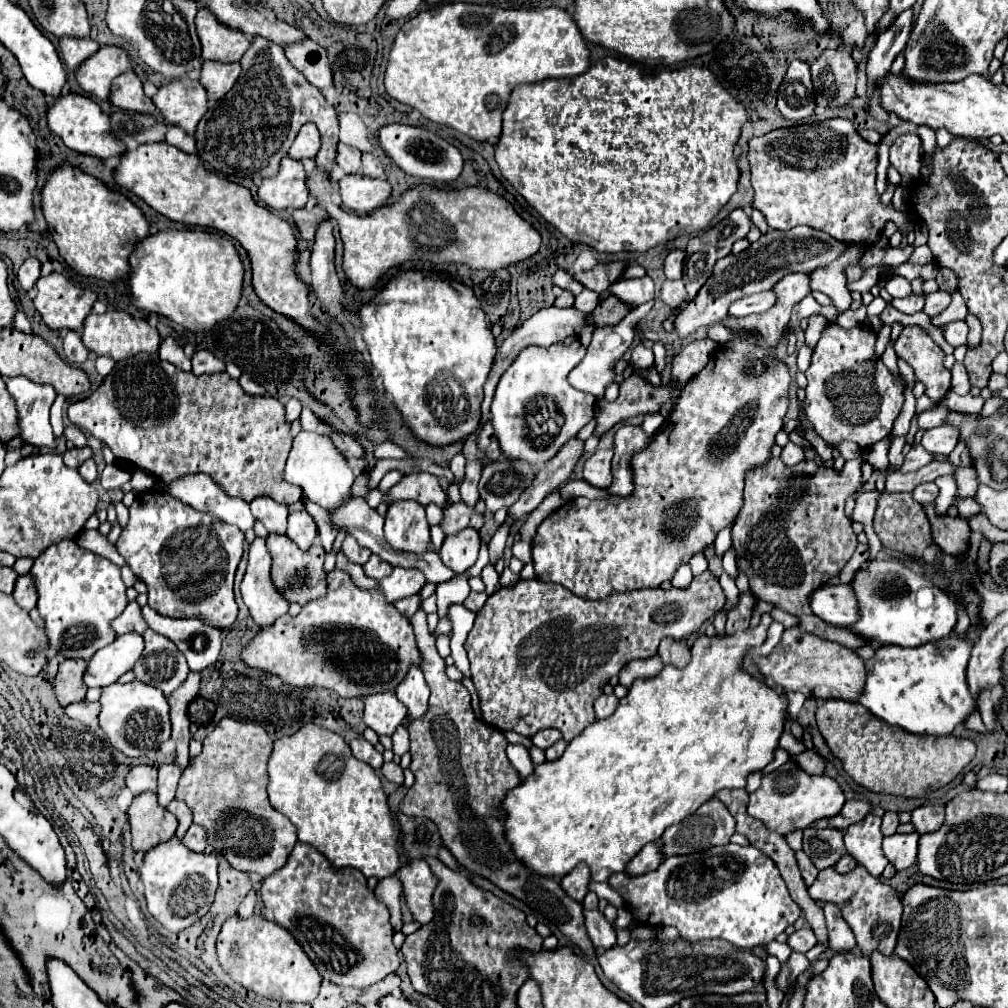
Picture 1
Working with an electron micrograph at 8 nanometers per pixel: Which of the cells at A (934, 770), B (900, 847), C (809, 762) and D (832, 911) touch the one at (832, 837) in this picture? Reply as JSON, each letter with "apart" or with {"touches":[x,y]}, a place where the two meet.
{"A":"apart","B":"apart","C":"apart","D":"apart"}

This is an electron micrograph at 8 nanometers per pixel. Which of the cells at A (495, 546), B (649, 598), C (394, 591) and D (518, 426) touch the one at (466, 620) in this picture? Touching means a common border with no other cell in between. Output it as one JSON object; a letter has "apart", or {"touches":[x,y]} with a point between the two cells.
{"A":"apart","B":{"touches":[464,646]},"C":"apart","D":"apart"}

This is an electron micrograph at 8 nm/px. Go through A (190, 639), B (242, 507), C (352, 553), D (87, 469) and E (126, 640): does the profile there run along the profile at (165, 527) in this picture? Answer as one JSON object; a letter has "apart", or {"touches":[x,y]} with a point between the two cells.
{"A":{"touches":[184,618]},"B":{"touches":[205,512]},"C":"apart","D":"apart","E":"apart"}

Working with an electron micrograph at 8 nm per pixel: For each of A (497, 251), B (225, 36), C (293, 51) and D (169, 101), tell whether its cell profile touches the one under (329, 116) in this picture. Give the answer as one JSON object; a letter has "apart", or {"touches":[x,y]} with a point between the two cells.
{"A":{"touches":[321,168]},"B":{"touches":[245,51]},"C":{"touches":[299,71]},"D":{"touches":[200,119]}}

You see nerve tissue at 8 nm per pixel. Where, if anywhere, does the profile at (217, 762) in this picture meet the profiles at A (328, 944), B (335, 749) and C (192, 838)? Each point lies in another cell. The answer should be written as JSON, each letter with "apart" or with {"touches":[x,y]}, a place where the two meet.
{"A":{"touches":[284,864]},"B":{"touches":[269,799]},"C":{"touches":[205,832]}}

